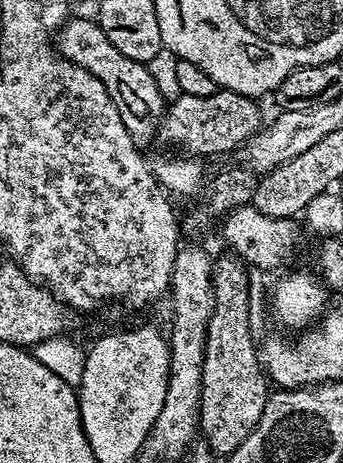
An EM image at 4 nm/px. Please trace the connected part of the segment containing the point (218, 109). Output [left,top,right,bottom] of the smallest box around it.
[156,88,262,158]

